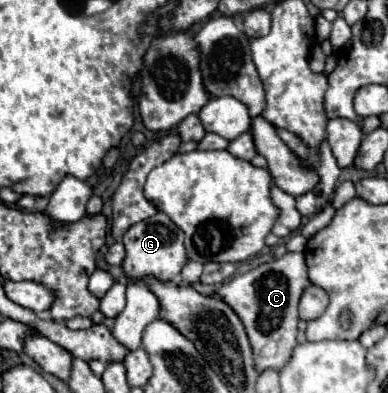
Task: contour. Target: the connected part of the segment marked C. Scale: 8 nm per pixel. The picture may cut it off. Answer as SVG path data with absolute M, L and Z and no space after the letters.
M288 252L278 260L260 264L240 276L234 276L218 288L218 296L226 304L230 304L230 308L236 312L246 328L248 340L252 344L256 372L280 370L282 364L286 364L286 360L290 358L290 348L294 348L298 334L296 324L300 320L298 300L306 284L310 284L310 280L306 274L304 254Z

